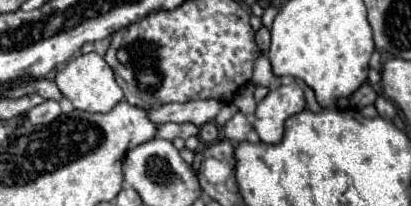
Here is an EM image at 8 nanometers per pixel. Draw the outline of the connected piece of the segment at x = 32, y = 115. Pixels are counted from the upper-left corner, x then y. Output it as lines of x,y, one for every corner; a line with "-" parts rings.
44,100
28,112
28,120
32,124
50,124
60,116
60,106
56,100

